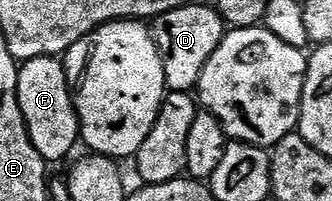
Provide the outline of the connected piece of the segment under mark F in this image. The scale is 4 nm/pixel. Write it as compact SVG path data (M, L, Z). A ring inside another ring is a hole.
M56 56L31 58L30 61L20 66L20 71L18 72L18 104L22 108L22 116L28 125L30 140L34 144L34 148L38 148L40 157L48 164L62 161L75 148L76 142L78 146L81 141L80 117L76 111L74 86L70 81L70 70L67 65L64 67L60 62L63 61Z

